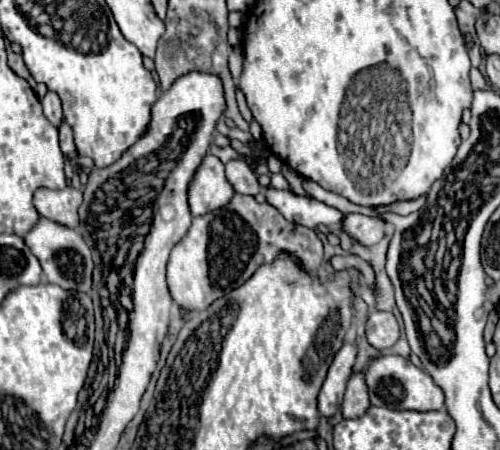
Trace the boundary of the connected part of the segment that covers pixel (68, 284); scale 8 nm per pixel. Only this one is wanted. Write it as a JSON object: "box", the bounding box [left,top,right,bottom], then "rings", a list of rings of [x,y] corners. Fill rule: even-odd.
{"box":[24,218,94,292],"rings":[[[40,218],[40,222],[24,236],[24,242],[40,258],[44,276],[50,284],[58,284],[64,290],[76,290],[76,292],[92,290],[92,270],[94,270],[92,252],[86,246],[84,238],[76,230],[60,226],[52,220]]]}

